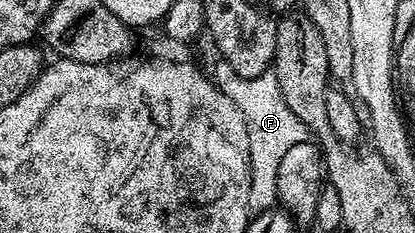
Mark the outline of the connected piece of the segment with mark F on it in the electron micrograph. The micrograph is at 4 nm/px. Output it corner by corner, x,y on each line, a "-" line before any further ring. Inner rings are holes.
218,59
216,63
211,71
215,85
233,100
245,118
250,158
250,190
246,206
248,213
254,216
276,205
277,167
290,148
308,141
309,131
285,103
274,71
257,77
243,77
234,72
228,61

